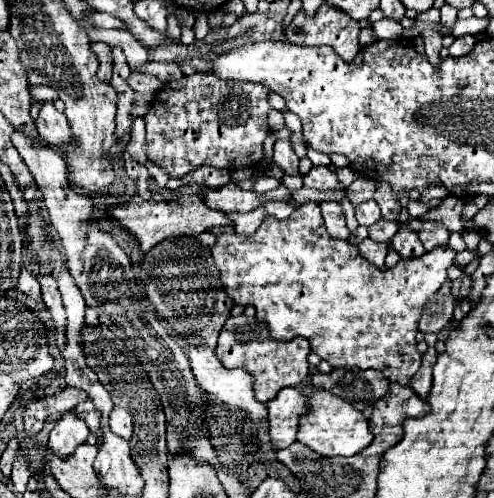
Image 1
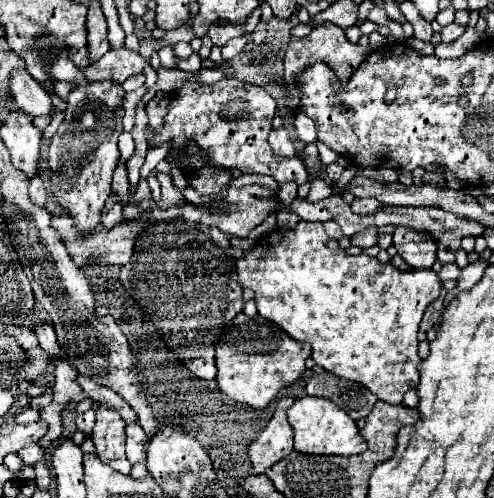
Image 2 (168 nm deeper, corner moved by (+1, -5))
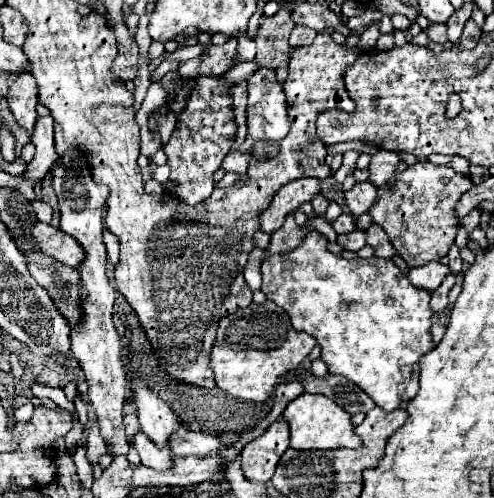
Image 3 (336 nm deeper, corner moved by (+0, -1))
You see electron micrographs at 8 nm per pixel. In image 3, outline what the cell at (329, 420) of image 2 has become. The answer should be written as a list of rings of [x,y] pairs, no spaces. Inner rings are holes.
[[[303,392],[287,404],[283,418],[289,422],[291,448],[295,450],[335,450],[335,448],[361,448],[363,440],[355,434],[351,414],[339,408],[333,400],[319,394]]]

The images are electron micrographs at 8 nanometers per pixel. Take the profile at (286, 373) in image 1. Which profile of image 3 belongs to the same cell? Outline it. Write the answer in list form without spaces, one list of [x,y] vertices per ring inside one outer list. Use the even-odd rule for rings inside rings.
[[[269,300],[265,304],[249,304],[219,322],[211,352],[211,370],[215,372],[217,386],[227,394],[241,400],[265,402],[279,384],[279,378],[297,368],[315,344],[313,336],[297,332],[291,326],[287,312],[277,304]]]

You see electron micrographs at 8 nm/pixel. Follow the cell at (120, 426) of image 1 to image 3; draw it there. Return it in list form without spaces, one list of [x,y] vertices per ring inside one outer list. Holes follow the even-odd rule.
[[[137,432],[133,436],[133,448],[137,450],[143,466],[149,466],[149,468],[155,468],[155,470],[167,470],[167,468],[173,466],[171,452],[169,450],[159,450],[149,440],[149,436],[143,434],[143,432]]]

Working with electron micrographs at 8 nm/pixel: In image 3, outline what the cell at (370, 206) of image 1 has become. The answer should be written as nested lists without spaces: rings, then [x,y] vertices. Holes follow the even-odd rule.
[[[357,182],[349,192],[345,192],[345,202],[351,214],[355,216],[367,212],[375,200],[377,200],[377,190],[369,182]]]

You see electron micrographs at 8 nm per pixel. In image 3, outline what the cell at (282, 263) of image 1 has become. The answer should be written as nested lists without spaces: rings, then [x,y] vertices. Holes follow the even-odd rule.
[[[307,232],[303,242],[285,254],[275,254],[261,264],[263,286],[261,292],[267,300],[281,306],[291,318],[297,332],[311,334],[321,346],[321,360],[331,374],[341,374],[365,390],[379,408],[391,412],[399,408],[401,400],[411,400],[417,394],[419,358],[435,344],[431,340],[431,292],[413,286],[405,272],[385,258],[355,258],[345,260],[329,252],[329,240],[319,232]]]

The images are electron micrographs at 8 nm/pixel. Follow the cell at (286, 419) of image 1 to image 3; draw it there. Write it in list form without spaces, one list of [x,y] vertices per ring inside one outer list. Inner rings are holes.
[[[279,416],[261,436],[251,440],[241,452],[243,474],[253,482],[269,482],[279,458],[289,448],[289,424]]]

